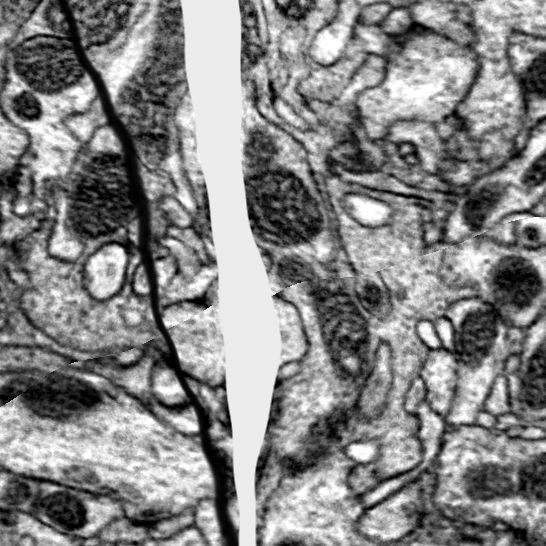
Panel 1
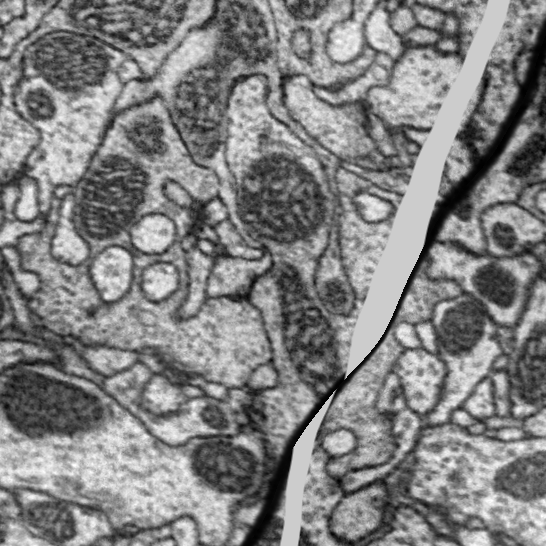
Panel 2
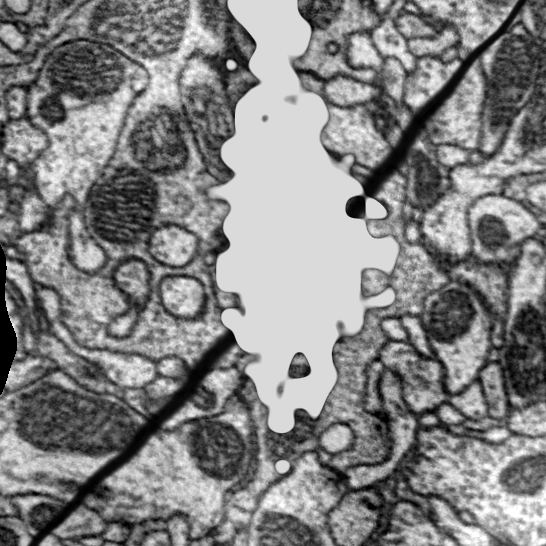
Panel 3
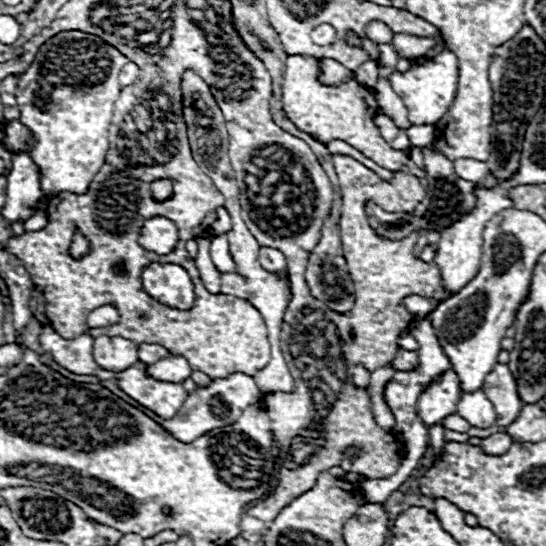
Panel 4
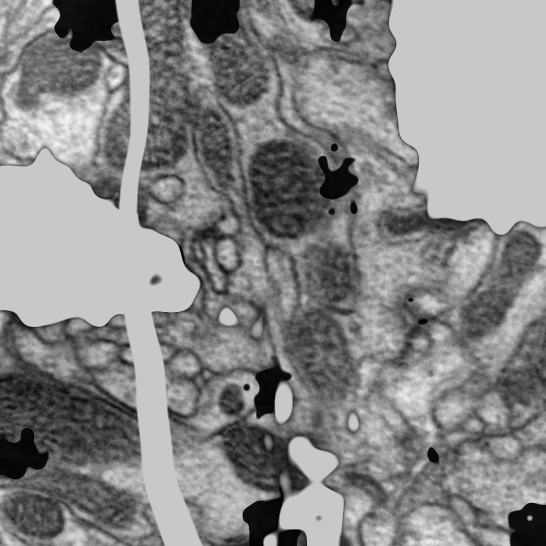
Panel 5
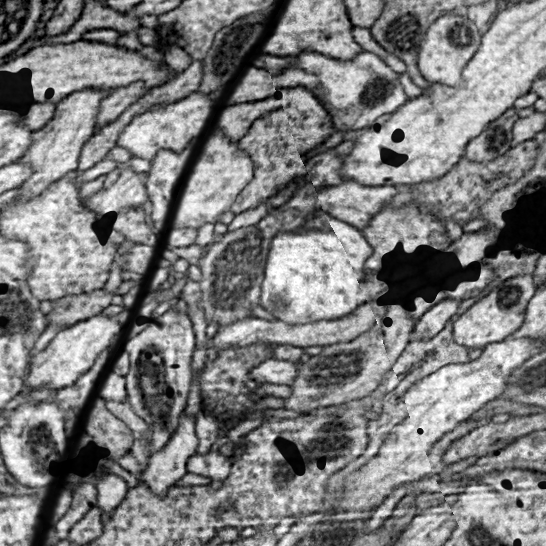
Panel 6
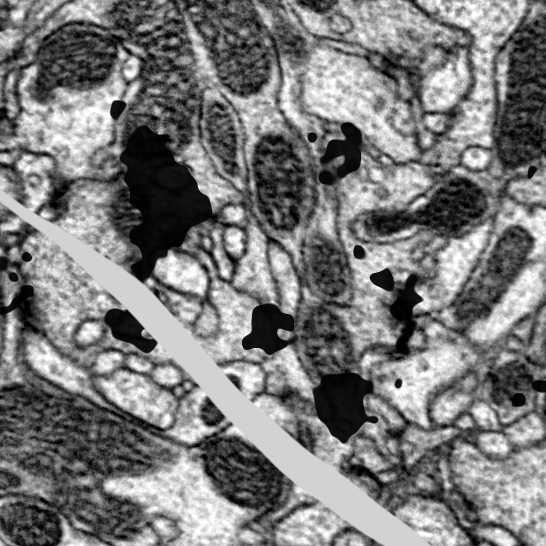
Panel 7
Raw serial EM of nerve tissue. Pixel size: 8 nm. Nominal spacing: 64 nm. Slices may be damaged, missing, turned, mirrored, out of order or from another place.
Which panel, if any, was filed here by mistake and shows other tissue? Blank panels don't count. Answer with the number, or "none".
6

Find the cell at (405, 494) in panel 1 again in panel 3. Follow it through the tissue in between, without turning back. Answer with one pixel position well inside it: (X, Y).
(350, 523)

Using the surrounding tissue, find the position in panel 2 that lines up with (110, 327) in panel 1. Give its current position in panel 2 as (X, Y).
(122, 326)

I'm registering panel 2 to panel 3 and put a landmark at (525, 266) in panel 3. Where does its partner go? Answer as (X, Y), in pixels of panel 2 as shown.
(538, 273)

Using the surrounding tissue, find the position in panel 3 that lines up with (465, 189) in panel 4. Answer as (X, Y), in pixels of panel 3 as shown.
(448, 174)

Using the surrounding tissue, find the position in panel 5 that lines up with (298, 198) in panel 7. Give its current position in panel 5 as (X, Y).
(305, 203)

